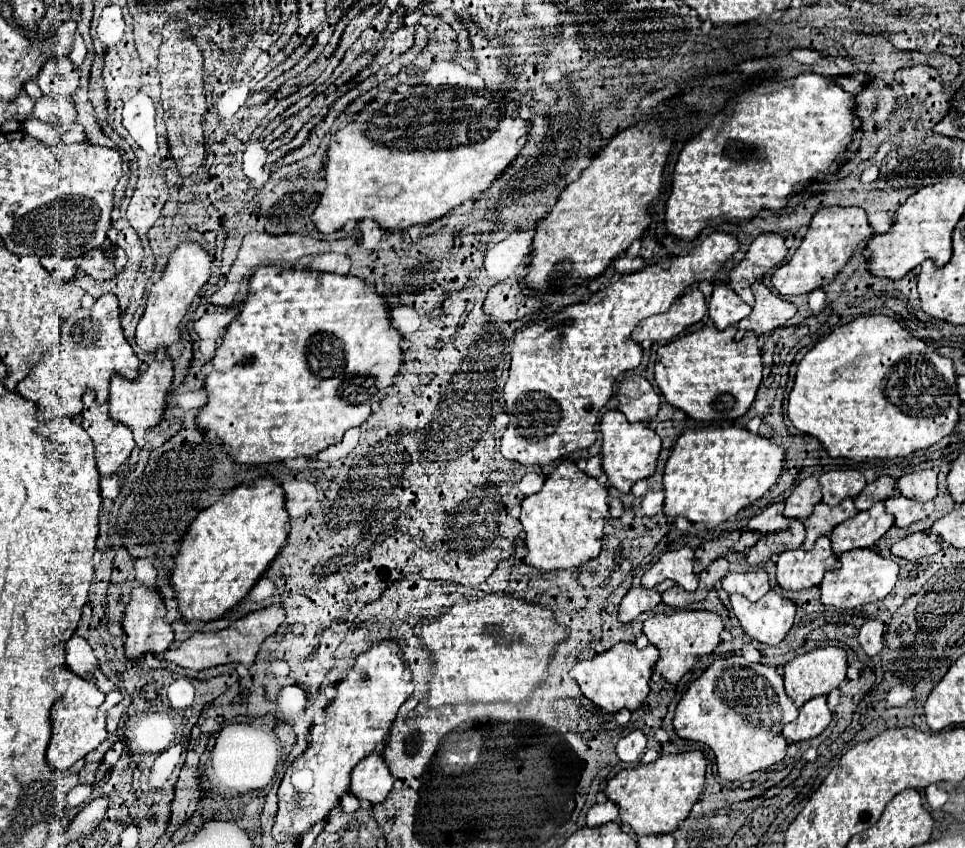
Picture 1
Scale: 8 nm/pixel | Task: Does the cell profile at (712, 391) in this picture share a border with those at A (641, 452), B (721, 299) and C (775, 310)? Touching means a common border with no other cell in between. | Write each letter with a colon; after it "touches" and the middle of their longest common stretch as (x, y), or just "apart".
A: apart
B: touches (723, 329)
C: touches (753, 332)

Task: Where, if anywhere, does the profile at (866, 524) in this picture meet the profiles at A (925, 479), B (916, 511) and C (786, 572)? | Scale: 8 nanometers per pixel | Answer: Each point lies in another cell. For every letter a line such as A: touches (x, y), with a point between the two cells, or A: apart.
A: apart
B: touches (890, 513)
C: touches (831, 547)

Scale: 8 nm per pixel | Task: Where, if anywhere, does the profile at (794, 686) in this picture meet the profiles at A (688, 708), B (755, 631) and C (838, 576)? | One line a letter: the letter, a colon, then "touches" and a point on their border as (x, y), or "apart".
A: touches (787, 693)
B: apart
C: apart

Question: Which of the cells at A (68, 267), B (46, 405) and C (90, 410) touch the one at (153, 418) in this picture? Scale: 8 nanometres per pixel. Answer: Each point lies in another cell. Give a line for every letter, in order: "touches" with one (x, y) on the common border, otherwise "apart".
A: apart
B: touches (123, 378)
C: touches (116, 420)

